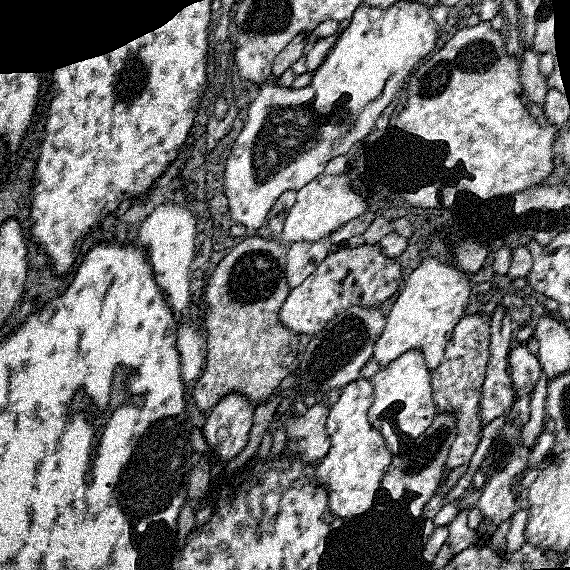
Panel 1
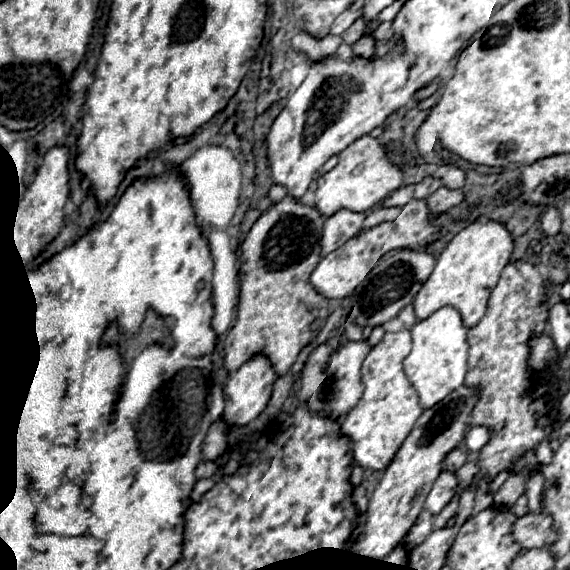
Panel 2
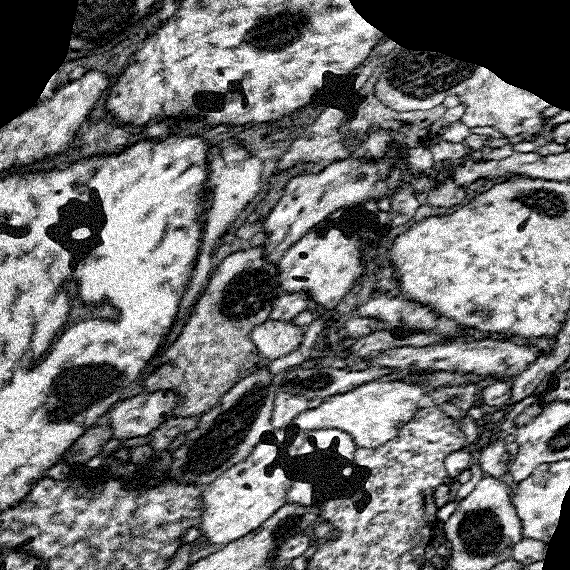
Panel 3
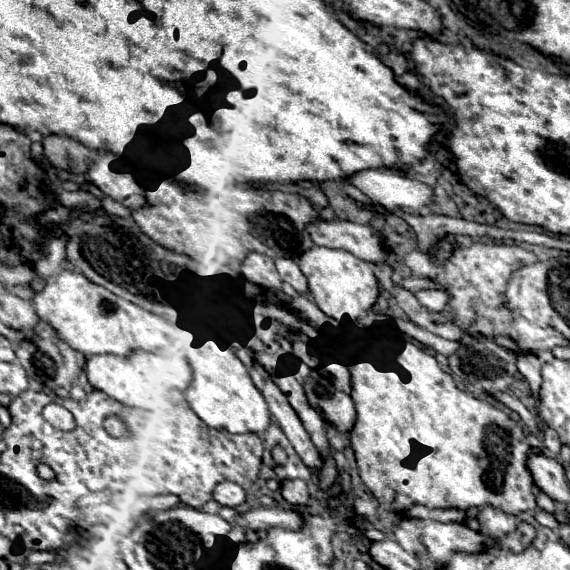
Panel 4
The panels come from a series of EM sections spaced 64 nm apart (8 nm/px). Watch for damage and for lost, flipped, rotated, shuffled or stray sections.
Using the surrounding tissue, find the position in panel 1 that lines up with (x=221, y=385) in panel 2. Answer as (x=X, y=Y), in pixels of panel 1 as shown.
(x=197, y=432)

